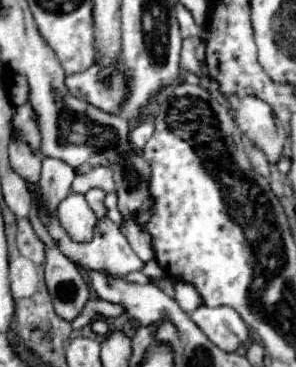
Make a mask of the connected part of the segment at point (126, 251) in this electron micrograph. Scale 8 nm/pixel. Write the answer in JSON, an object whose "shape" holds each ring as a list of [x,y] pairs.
{"shape":[[[27,182],[27,188],[31,192],[31,196],[37,200],[37,216],[41,220],[41,224],[45,226],[45,230],[49,232],[49,236],[57,242],[57,248],[75,264],[87,268],[87,270],[97,270],[97,272],[103,272],[103,274],[109,274],[113,278],[123,278],[127,276],[129,272],[137,270],[137,268],[143,268],[143,262],[137,258],[137,254],[131,250],[127,238],[123,236],[123,232],[119,230],[117,224],[113,224],[107,216],[99,218],[97,226],[95,226],[95,234],[93,234],[93,240],[91,242],[75,242],[71,240],[71,236],[65,232],[65,228],[59,224],[59,218],[57,214],[51,214],[47,212],[47,206],[41,204],[41,190],[39,190],[39,184],[35,182]]]}

